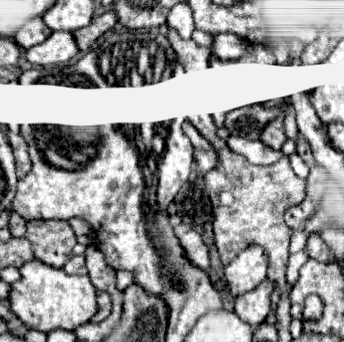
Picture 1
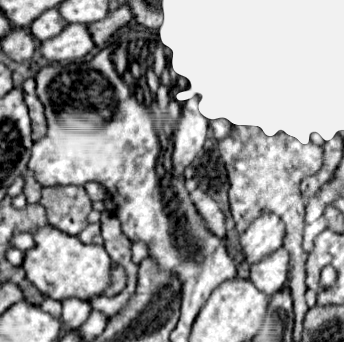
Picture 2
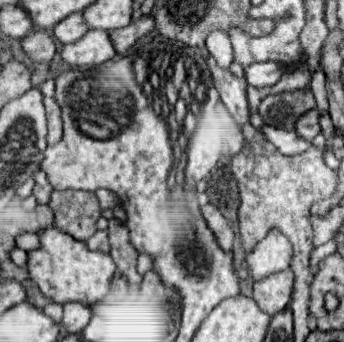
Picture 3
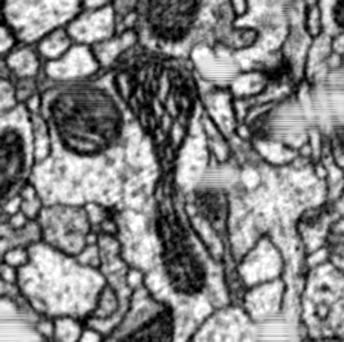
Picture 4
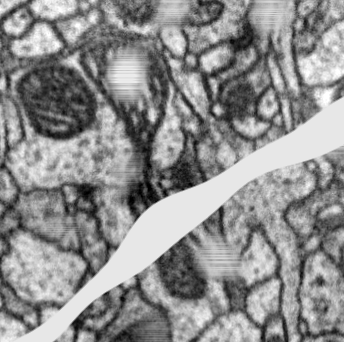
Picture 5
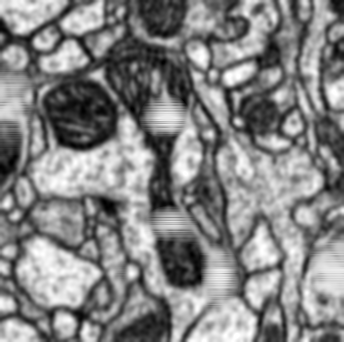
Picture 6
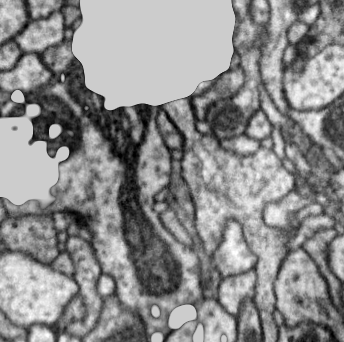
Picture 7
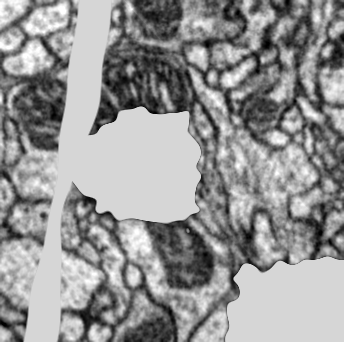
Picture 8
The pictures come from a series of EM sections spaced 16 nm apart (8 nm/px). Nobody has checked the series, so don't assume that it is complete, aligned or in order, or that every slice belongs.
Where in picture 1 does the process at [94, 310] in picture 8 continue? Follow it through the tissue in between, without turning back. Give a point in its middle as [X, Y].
[105, 305]

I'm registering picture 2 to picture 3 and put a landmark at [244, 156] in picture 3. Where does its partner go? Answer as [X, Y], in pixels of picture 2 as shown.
[230, 138]

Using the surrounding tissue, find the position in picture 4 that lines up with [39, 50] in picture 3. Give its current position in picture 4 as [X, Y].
[24, 66]

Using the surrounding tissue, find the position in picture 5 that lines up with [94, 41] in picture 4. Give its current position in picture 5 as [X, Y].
[58, 18]

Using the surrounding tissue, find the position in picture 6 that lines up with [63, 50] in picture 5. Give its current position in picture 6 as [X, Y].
[90, 65]

